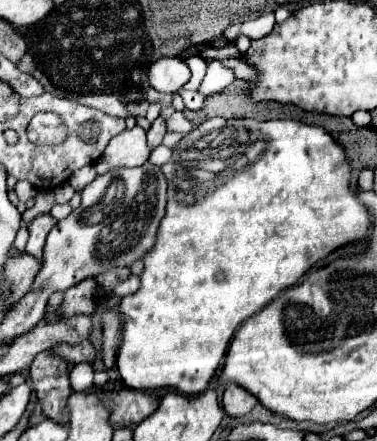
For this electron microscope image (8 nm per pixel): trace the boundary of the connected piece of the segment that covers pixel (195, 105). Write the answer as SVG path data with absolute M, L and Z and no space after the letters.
M181 90L179 92L183 96L183 102L189 110L201 110L203 104L205 104L205 96L201 96L199 92L187 92L187 90Z

